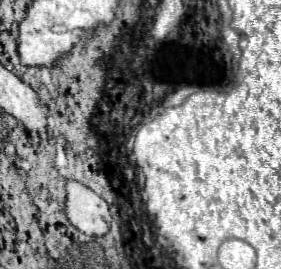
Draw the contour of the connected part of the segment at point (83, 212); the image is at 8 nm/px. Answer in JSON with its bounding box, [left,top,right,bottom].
[66,180,110,236]

